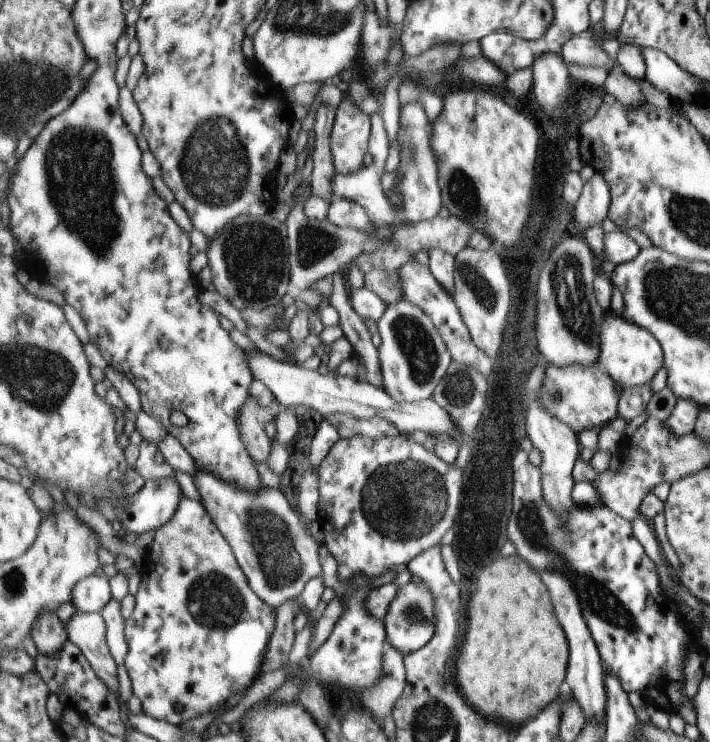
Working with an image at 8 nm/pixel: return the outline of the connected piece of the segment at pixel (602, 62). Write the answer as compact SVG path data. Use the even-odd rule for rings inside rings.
M593 28L566 42L560 55L566 60L567 64L577 64L577 66L585 66L585 68L606 68L609 73L608 76L613 73L613 68L615 68L616 60L603 50L603 47L595 38L595 29Z

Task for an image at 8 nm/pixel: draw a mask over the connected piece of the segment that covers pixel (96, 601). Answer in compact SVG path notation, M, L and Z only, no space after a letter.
M93 574L85 578L74 588L74 597L71 600L76 610L85 613L101 613L104 606L112 598L110 578Z

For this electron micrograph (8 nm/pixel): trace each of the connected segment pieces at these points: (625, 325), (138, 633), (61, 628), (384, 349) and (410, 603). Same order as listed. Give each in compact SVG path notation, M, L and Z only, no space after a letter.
M611 310L606 312L603 316L602 356L599 358L599 363L618 384L625 386L626 389L652 382L659 370L664 368L665 360L662 343L651 334L650 330L625 320L625 316L621 313L615 314Z
M184 496L178 513L166 525L156 530L152 545L148 550L149 564L145 564L145 568L140 572L141 581L134 596L135 607L131 617L125 622L125 638L130 646L129 654L125 658L125 666L132 680L133 692L149 716L165 720L173 726L179 726L192 718L203 716L209 712L221 714L235 694L243 694L253 684L255 678L259 677L265 656L269 652L269 642L271 642L276 629L278 610L269 606L267 602L263 602L263 599L255 594L246 571L239 564L238 558L235 558L230 542L227 542L226 535L222 533L222 530L219 530L214 519L211 518L210 511L206 509L206 506L203 506L200 500Z
M55 612L43 613L38 618L31 637L37 650L41 650L45 654L57 654L63 644L69 640L67 629Z
M407 301L387 305L385 314L376 322L380 337L379 362L383 388L397 402L415 402L434 398L439 381L454 361L441 332L423 308Z
M409 582L403 585L397 592L397 598L392 600L389 612L385 617L387 638L390 645L397 648L404 655L421 650L423 646L429 644L435 634L435 600L425 582Z

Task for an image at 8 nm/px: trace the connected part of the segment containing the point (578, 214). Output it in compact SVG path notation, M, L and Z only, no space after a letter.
M597 173L584 183L581 198L574 205L575 220L584 230L602 224L612 202L611 187L603 174Z

